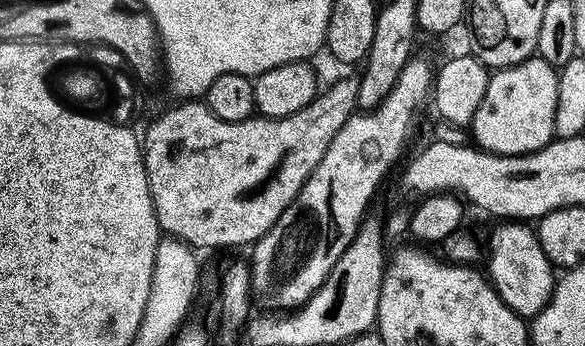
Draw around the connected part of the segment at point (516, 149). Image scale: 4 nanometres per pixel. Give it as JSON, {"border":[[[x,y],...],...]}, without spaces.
{"border":[[[536,55],[528,57],[523,63],[512,65],[506,69],[498,69],[487,83],[487,91],[483,95],[483,103],[479,103],[479,111],[475,111],[471,132],[472,144],[486,153],[498,153],[504,157],[518,157],[524,153],[539,151],[548,141],[554,140],[555,107],[559,99],[558,70]]]}

